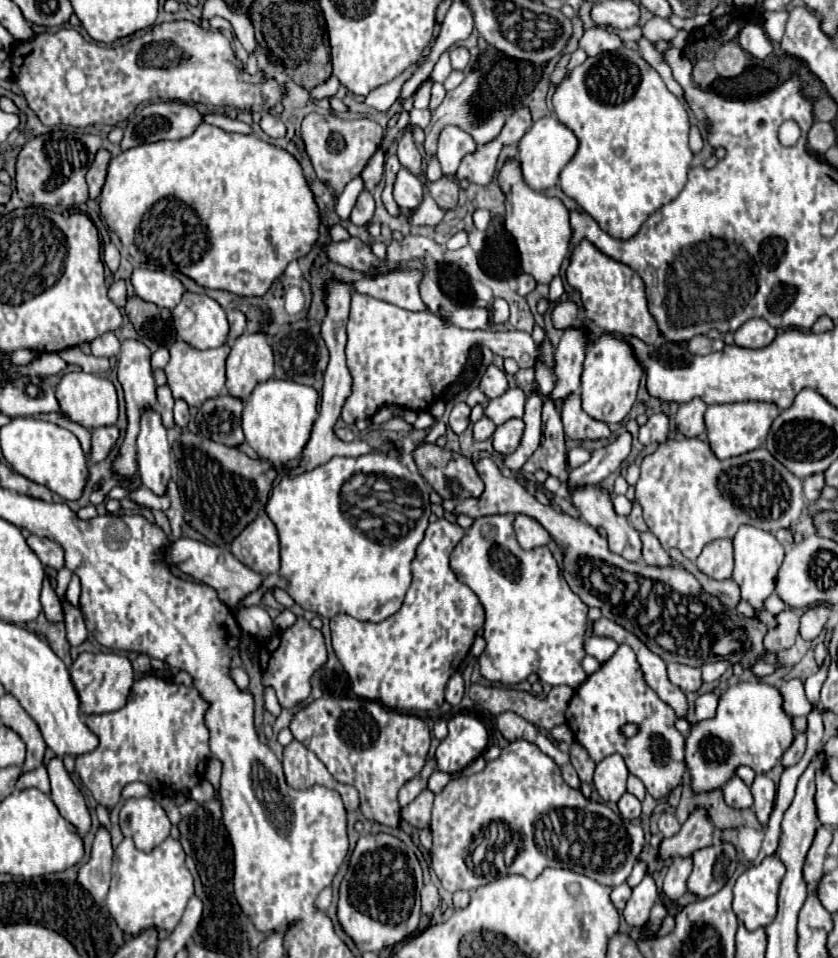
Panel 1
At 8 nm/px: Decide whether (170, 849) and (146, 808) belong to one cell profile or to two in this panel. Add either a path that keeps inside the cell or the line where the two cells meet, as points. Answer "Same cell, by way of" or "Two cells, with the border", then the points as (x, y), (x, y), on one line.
Two cells, with the border (123, 836), (131, 837), (135, 846), (143, 852), (151, 852), (153, 848), (156, 848), (170, 837)

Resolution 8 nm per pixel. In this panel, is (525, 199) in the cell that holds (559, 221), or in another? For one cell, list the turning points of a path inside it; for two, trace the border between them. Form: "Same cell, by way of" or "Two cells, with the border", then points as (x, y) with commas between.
Same cell, by way of (547, 203)

